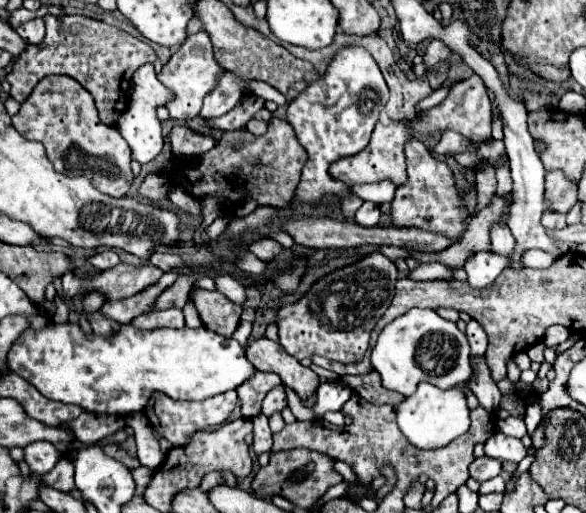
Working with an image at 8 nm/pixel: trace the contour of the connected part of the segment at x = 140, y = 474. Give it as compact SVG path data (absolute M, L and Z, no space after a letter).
M138 467L138 469L132 471L132 475L134 475L134 479L136 479L136 495L142 495L142 493L144 493L144 487L146 487L148 481L150 481L150 469Z

